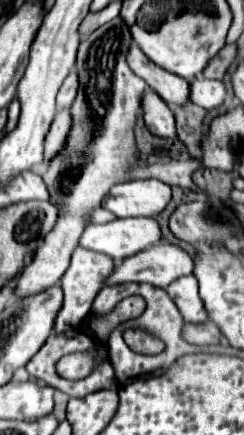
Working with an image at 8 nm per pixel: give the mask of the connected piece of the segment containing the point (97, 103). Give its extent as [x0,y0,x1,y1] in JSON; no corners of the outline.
[16,16,203,296]

